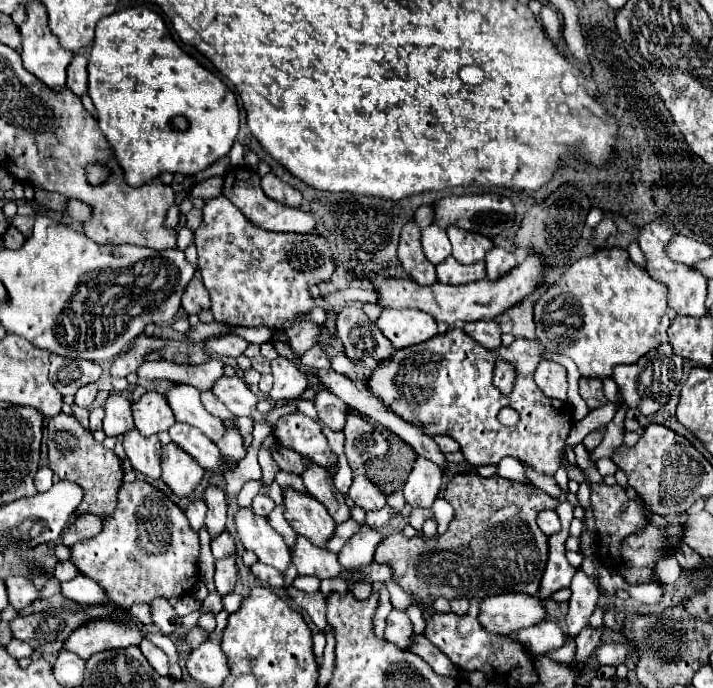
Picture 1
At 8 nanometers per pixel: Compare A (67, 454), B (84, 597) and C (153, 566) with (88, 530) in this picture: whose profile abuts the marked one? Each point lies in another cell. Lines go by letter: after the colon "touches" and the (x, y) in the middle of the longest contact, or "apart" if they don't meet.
A: touches (89, 512)
B: apart
C: touches (92, 537)

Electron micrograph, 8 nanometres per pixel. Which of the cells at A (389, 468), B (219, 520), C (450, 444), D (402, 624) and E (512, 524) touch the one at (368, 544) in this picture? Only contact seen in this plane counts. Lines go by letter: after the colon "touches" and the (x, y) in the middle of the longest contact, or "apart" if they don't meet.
A: apart
B: apart
C: apart
D: apart
E: touches (376, 549)

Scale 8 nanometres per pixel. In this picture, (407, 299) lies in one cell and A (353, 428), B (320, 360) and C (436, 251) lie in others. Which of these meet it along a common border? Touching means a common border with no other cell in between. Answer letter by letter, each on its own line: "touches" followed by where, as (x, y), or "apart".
A: apart
B: apart
C: apart

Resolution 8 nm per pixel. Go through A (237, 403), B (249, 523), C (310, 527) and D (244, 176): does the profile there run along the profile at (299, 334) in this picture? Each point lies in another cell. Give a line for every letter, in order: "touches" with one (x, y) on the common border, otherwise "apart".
A: apart
B: apart
C: apart
D: touches (259, 226)

